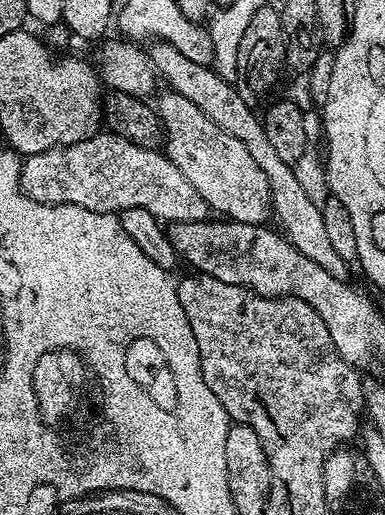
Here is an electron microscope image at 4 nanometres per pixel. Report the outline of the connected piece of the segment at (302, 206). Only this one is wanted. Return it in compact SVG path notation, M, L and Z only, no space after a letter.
M153 40L147 46L146 54L154 63L163 84L165 81L168 84L165 86L171 92L190 99L190 103L194 103L194 107L198 107L198 111L202 111L202 115L210 119L210 123L218 123L218 127L222 127L226 135L234 135L234 139L238 139L238 143L242 143L246 151L250 151L254 163L258 163L258 167L262 167L262 175L266 175L272 196L274 221L276 217L275 224L288 238L288 242L298 247L298 251L302 251L306 259L311 259L312 262L318 263L318 267L330 271L330 275L347 278L348 265L344 262L343 255L336 250L331 235L328 234L328 225L324 222L323 211L316 206L315 199L308 194L307 187L300 182L299 175L295 173L297 170L286 164L278 156L278 151L274 151L270 139L266 139L263 120L258 116L257 110L246 104L242 95L238 95L235 84L222 80L215 69L186 59L186 55L182 55L173 45L168 45L162 40Z

